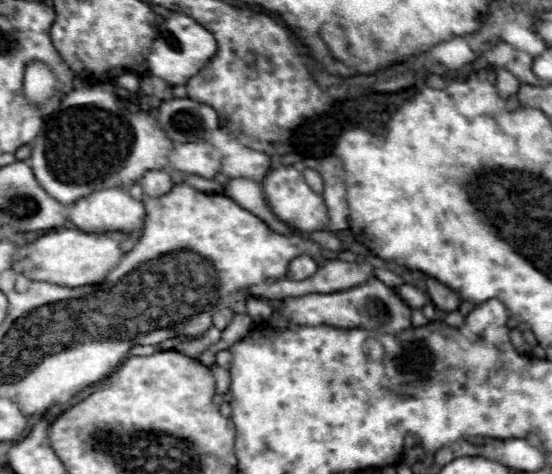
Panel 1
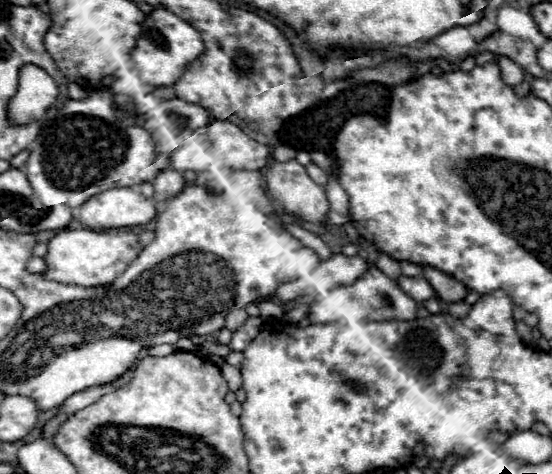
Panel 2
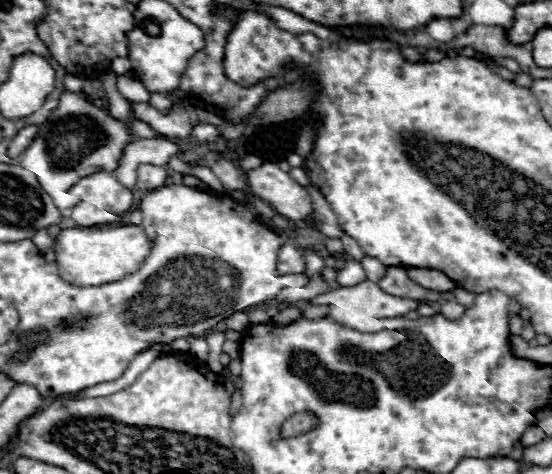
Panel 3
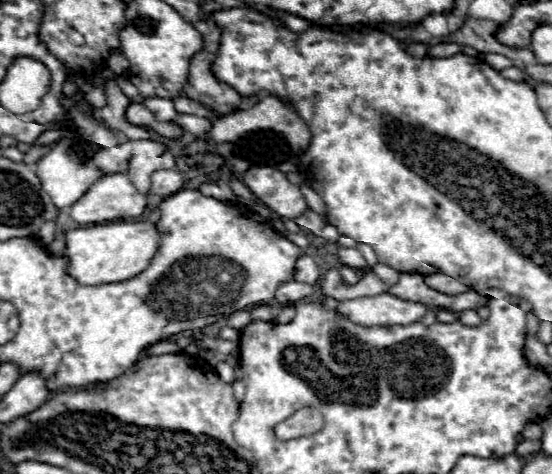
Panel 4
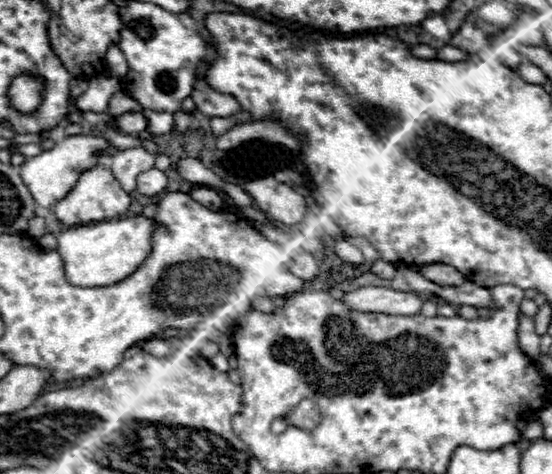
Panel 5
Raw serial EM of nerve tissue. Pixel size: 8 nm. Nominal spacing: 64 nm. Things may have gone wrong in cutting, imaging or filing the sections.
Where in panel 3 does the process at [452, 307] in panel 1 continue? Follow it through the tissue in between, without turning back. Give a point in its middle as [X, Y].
[427, 278]

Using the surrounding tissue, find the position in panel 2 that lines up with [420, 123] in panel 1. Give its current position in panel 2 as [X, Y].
[424, 116]

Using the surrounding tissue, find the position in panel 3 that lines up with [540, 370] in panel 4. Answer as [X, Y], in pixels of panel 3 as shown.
[525, 363]

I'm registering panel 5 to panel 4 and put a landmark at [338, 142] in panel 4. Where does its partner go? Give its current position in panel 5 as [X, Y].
[341, 150]

